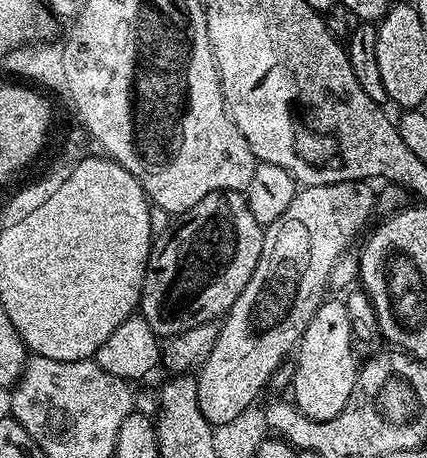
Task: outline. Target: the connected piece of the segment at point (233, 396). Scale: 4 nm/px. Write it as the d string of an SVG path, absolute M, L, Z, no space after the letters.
M365 181L301 187L287 213L283 213L279 221L265 227L259 265L255 265L251 281L247 281L243 293L239 293L235 305L224 316L215 349L211 349L211 357L207 357L207 361L201 364L196 376L199 409L214 427L234 421L244 410L254 406L261 390L270 386L273 375L294 354L311 317L315 317L326 298L331 269L335 269L339 257L350 250L352 243L349 242L368 221L369 214L374 214L375 191L369 187L372 186Z

